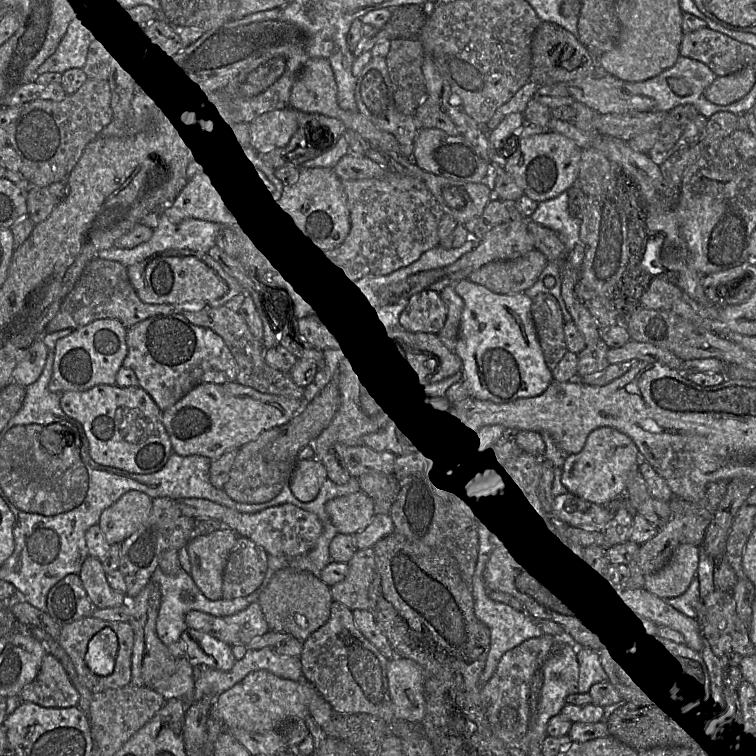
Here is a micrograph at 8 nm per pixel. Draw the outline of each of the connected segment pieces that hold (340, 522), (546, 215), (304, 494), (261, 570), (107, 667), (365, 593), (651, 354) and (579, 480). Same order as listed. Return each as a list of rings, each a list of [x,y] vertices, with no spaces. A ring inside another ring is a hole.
[[[361,490],[329,500],[325,509],[337,531],[349,535],[366,529],[376,515],[373,499]]]
[[[567,191],[554,198],[538,202],[531,219],[555,231],[564,243],[566,253],[571,251],[575,244],[581,242],[579,237],[581,219],[570,214]]]
[[[301,459],[297,461],[290,486],[299,500],[311,502],[319,494],[326,479],[327,469],[319,459]]]
[[[246,537],[237,538],[223,572],[222,598],[246,597],[262,584],[267,572],[268,553]]]
[[[109,628],[96,633],[89,641],[85,661],[96,675],[107,676],[112,673],[118,650],[117,635]]]
[[[373,548],[358,549],[347,564],[349,572],[346,578],[331,587],[333,600],[342,603],[351,611],[356,609],[372,610],[369,588],[376,568]]]
[[[630,339],[621,347],[609,348],[607,351],[607,360],[609,364],[620,363],[632,359],[639,359],[646,362],[660,362],[677,370],[679,370],[682,364],[682,360],[670,351],[651,343],[639,342],[633,339]]]
[[[612,427],[593,430],[579,453],[567,455],[561,467],[561,483],[568,493],[597,505],[606,505],[626,493],[629,474],[639,468],[640,452],[633,440]]]

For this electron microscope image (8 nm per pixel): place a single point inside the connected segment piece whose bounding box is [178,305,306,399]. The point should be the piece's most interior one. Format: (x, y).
(253, 371)

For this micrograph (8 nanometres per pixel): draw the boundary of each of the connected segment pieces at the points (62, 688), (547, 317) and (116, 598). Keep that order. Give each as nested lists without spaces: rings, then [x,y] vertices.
[[[46,653],[35,679],[19,694],[23,702],[46,708],[69,708],[78,705],[79,694],[62,664]]]
[[[540,293],[532,299],[531,313],[545,363],[553,371],[568,351],[562,312],[553,295]]]
[[[88,555],[78,576],[94,608],[113,608],[128,603],[129,599],[125,594],[109,586],[106,572],[98,559]]]

